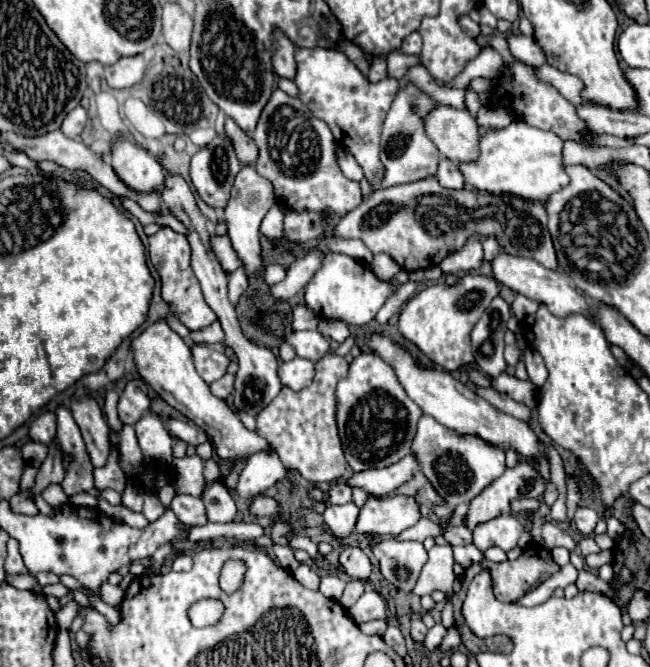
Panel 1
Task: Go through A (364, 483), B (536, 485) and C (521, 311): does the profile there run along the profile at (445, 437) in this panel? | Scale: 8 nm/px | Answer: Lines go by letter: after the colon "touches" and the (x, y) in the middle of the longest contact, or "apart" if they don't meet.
A: touches (415, 458)
B: touches (487, 485)
C: apart

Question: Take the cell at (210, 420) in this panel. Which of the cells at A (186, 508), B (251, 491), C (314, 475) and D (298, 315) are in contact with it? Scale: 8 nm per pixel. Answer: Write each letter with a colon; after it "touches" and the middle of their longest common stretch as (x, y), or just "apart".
A: apart
B: touches (258, 450)
C: touches (262, 436)
D: apart

